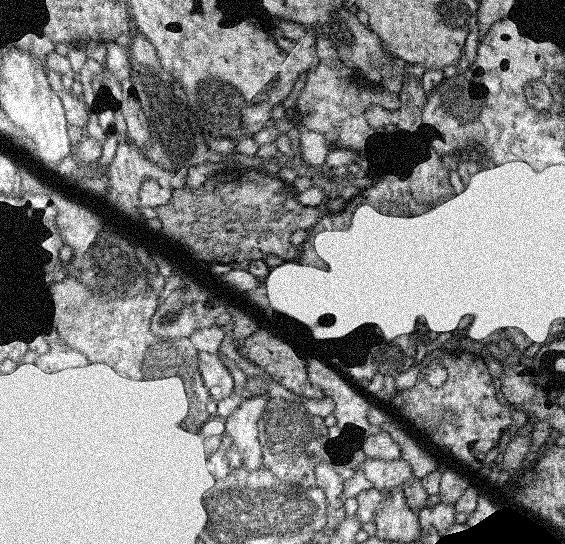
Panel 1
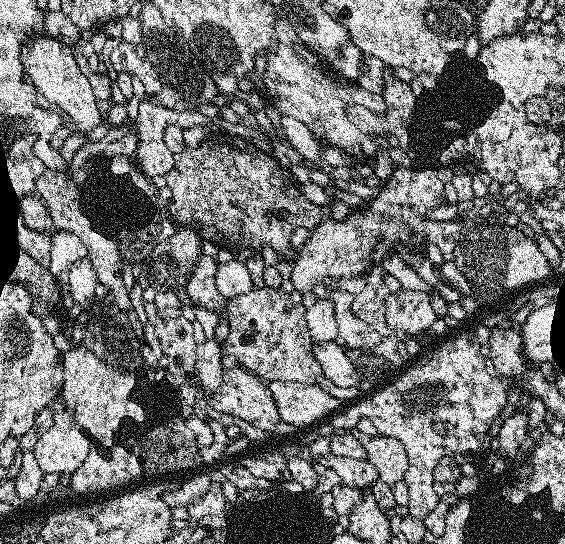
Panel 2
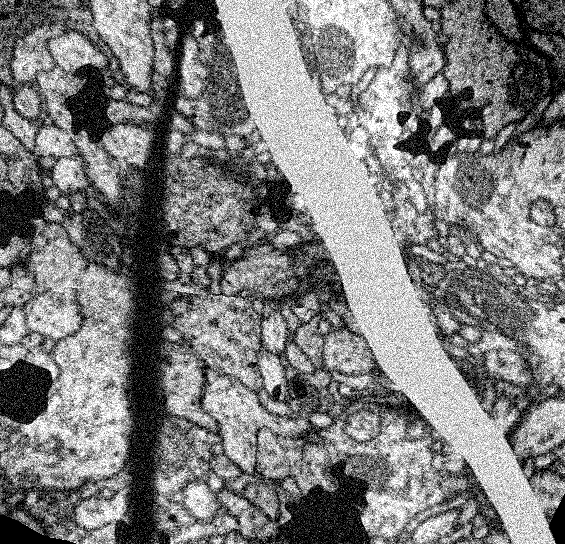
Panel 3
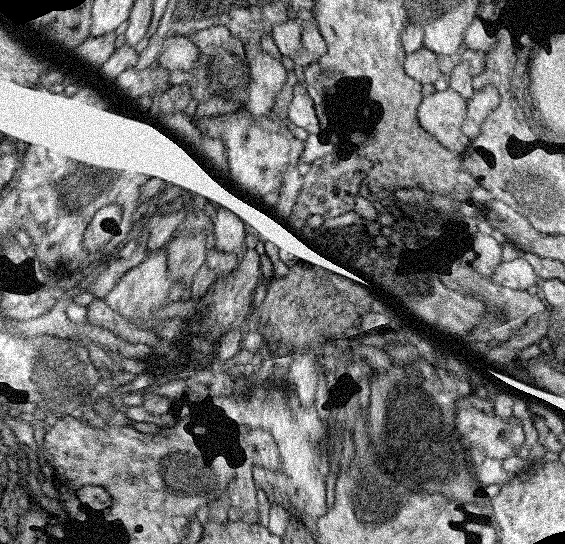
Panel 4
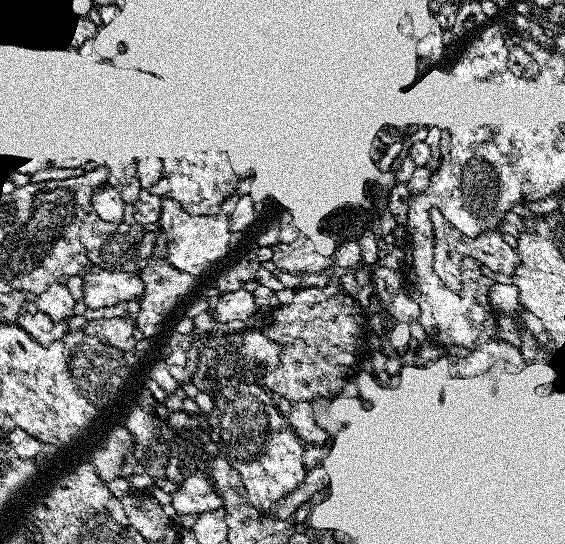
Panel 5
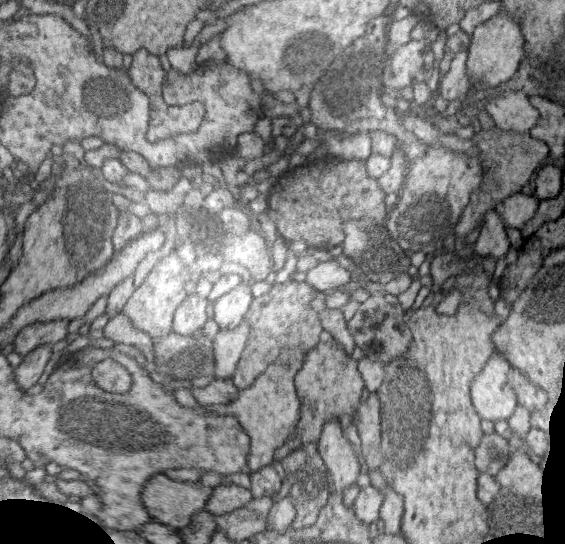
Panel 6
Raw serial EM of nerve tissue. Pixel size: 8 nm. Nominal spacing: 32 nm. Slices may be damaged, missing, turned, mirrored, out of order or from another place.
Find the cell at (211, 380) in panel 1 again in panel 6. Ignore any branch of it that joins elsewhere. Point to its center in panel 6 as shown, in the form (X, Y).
(367, 421)

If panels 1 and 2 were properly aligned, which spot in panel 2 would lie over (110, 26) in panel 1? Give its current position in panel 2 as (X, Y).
(124, 1)

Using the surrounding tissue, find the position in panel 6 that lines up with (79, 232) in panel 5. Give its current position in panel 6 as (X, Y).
(311, 526)

